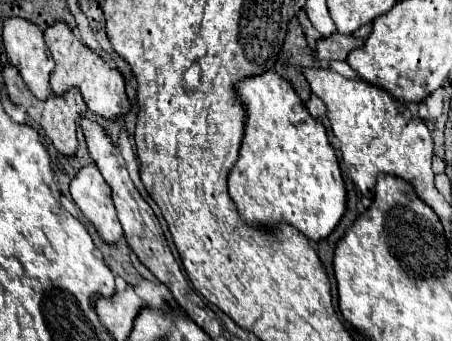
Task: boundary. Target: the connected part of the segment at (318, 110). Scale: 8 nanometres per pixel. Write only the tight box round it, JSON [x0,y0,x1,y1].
[306,95,330,127]

